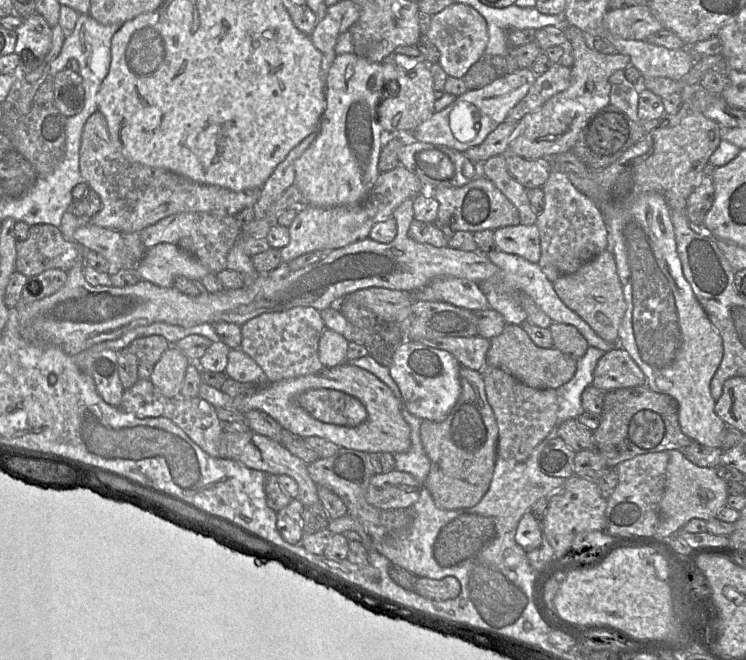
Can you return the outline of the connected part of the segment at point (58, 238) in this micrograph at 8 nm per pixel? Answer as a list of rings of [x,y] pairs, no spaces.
[[[32,225],[28,237],[17,242],[16,271],[27,277],[56,268],[68,272],[79,261],[81,251],[77,242],[63,237],[59,227]]]

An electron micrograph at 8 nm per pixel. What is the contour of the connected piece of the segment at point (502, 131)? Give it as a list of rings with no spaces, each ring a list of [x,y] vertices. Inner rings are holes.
[[[504,121],[477,146],[467,149],[465,154],[472,160],[485,162],[490,157],[506,154],[517,123]]]

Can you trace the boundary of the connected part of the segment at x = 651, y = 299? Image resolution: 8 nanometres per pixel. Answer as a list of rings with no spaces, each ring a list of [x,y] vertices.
[[[575,173],[566,175],[582,194],[597,204],[608,229],[609,250],[614,255],[626,301],[626,312],[618,332],[618,345],[644,373],[647,387],[677,401],[682,432],[704,446],[721,448],[726,424],[715,413],[716,401],[711,395],[710,384],[723,357],[723,343],[683,274],[671,209],[665,198],[656,192],[646,192],[638,195],[633,201],[613,202],[606,197],[606,191],[591,178],[581,178]]]

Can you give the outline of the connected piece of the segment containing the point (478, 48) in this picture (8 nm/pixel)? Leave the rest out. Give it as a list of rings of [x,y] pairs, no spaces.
[[[456,2],[432,16],[426,36],[440,53],[440,66],[447,76],[455,78],[463,78],[468,69],[483,57],[489,40],[485,19],[470,5]]]

